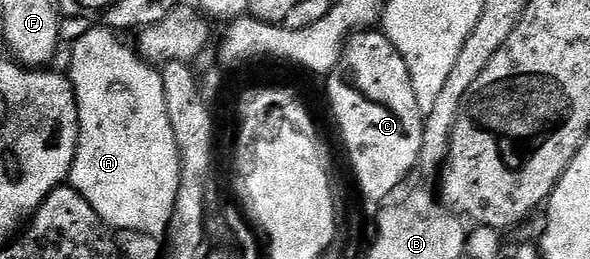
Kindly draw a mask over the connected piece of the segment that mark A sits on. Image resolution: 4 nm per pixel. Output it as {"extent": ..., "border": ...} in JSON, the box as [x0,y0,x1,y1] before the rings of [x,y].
{"extent":[66,26,180,237],"border":[[[94,26],[82,38],[71,41],[72,65],[66,68],[66,75],[72,81],[72,89],[78,102],[78,122],[80,123],[80,137],[76,147],[76,157],[72,163],[70,187],[78,190],[90,206],[94,206],[96,213],[105,225],[112,230],[142,230],[142,234],[154,234],[163,237],[168,231],[168,223],[174,210],[174,202],[178,198],[180,185],[180,147],[174,138],[174,126],[170,126],[170,114],[166,110],[166,90],[162,86],[159,71],[149,61],[143,59],[135,47],[123,44],[121,37],[112,29],[103,26]]]}

